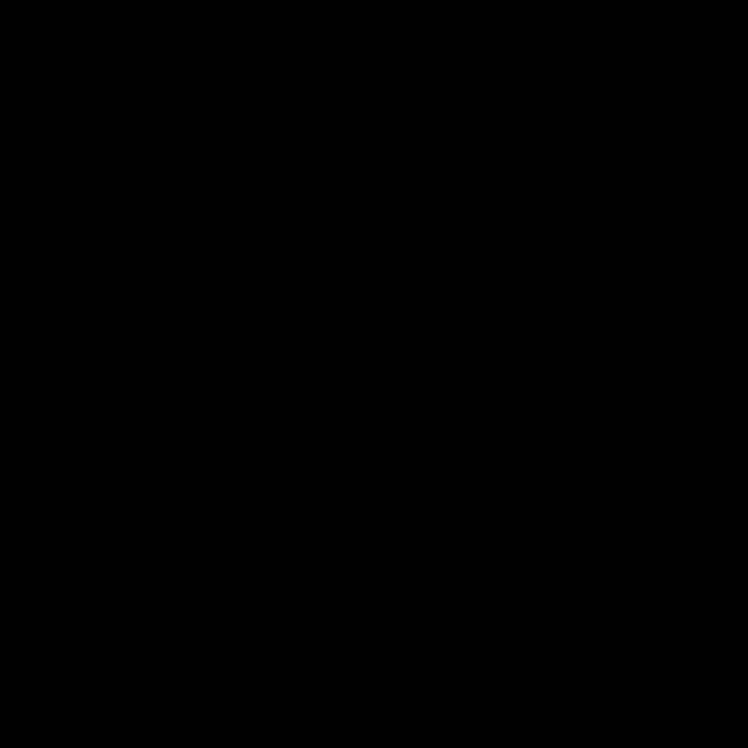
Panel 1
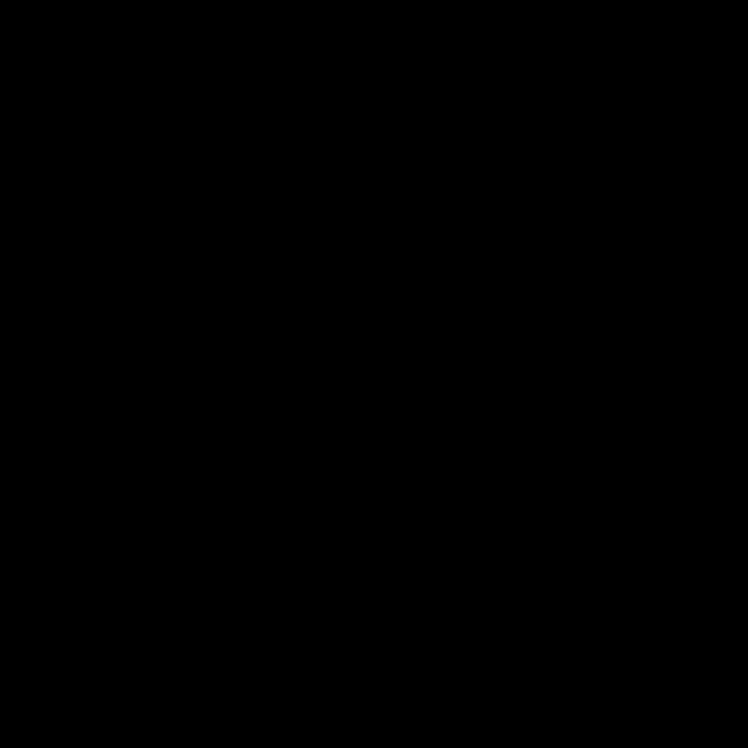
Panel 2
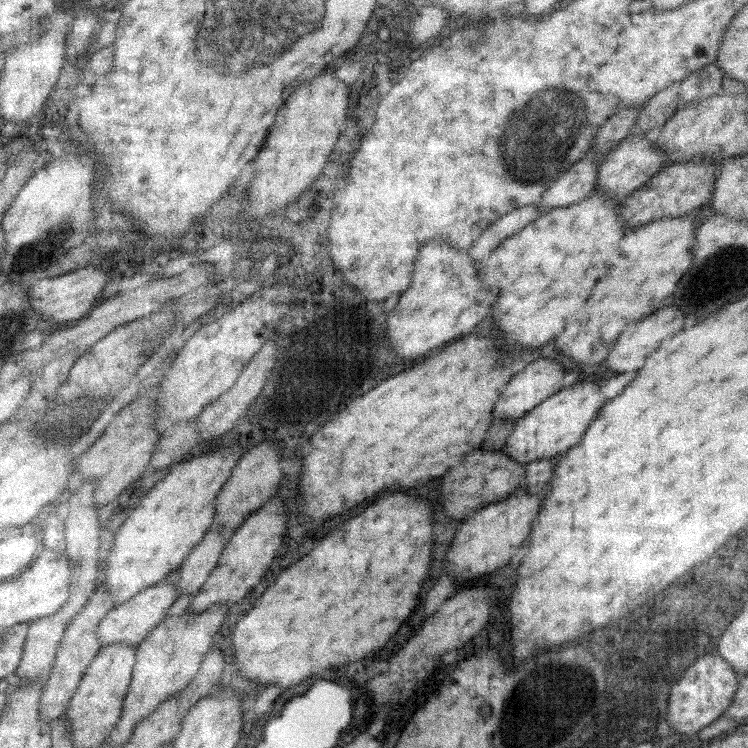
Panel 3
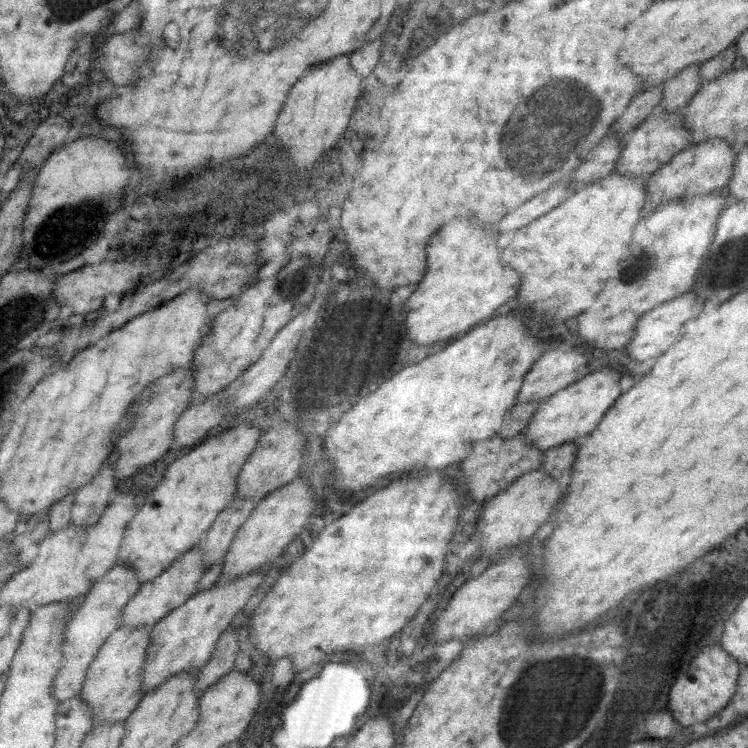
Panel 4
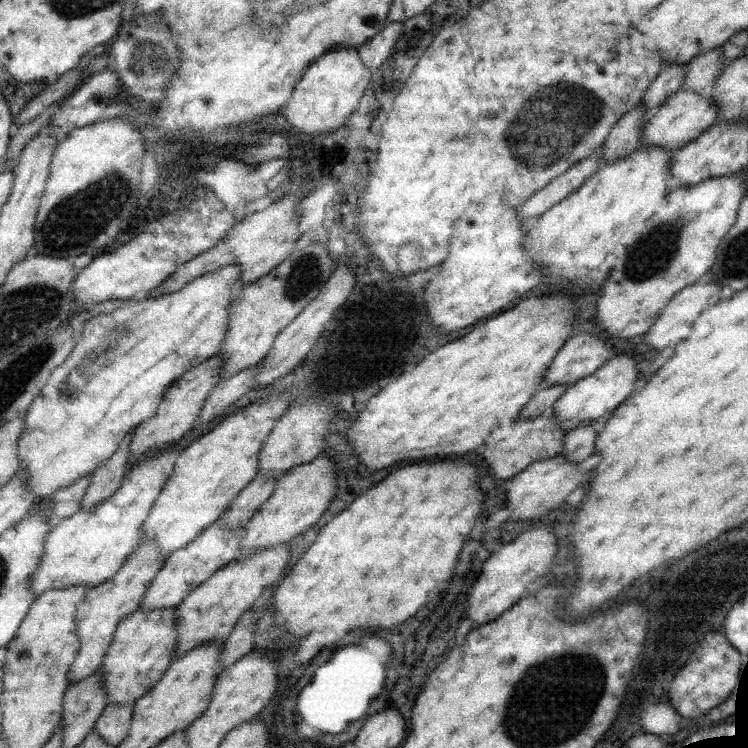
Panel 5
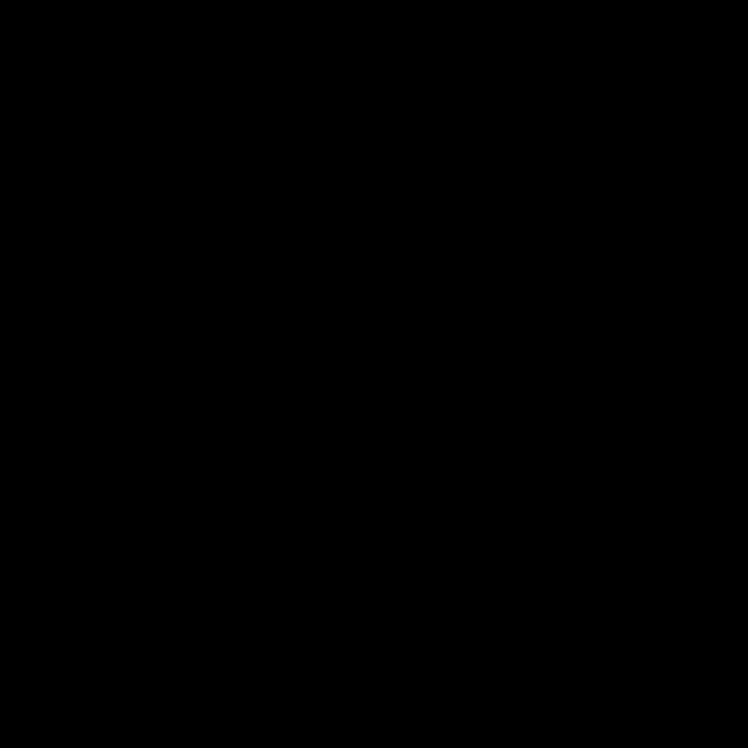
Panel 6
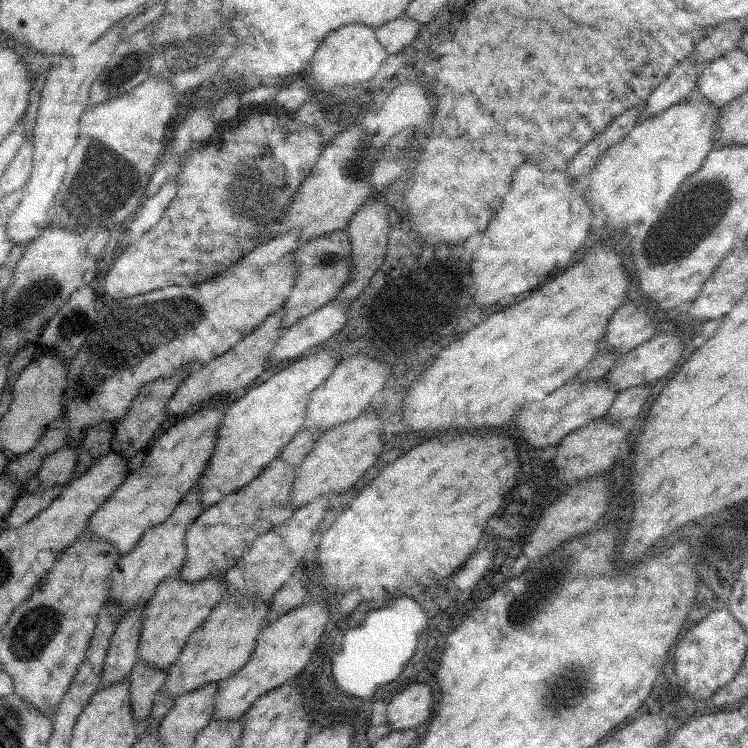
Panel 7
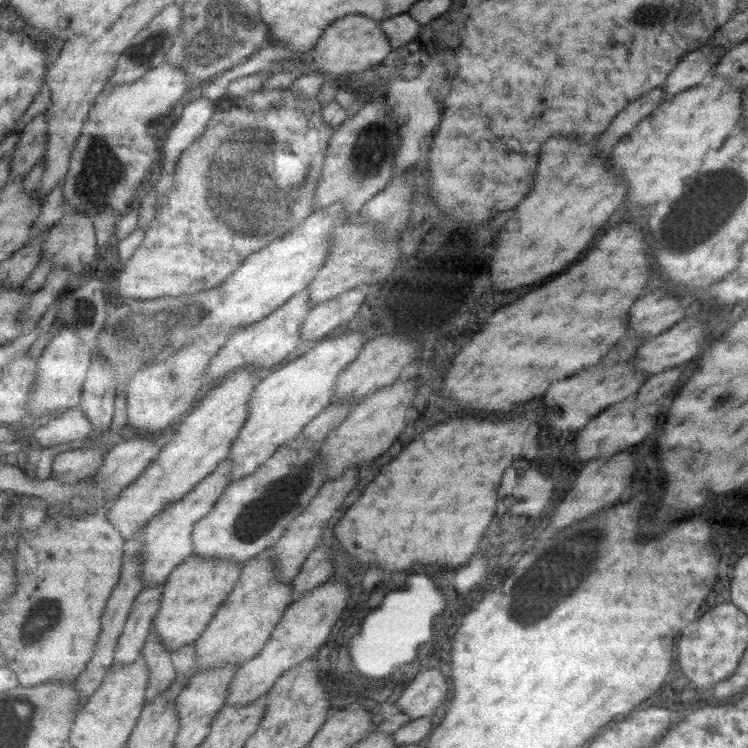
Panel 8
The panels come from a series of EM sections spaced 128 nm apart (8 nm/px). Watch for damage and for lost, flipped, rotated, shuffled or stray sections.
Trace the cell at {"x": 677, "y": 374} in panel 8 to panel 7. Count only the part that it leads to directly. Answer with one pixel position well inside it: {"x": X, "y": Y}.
{"x": 628, "y": 403}

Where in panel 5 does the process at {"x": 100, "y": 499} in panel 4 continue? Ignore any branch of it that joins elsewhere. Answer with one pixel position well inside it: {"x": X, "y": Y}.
{"x": 105, "y": 482}

